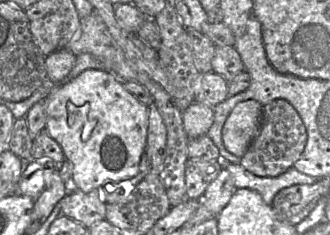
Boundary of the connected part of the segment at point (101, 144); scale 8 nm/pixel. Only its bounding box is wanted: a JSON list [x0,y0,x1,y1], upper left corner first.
[44,69,148,192]

